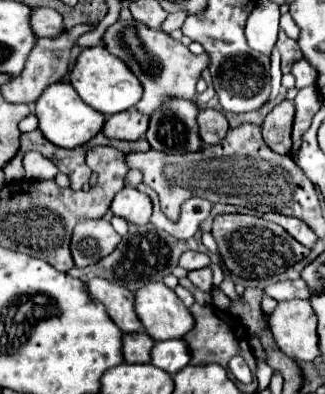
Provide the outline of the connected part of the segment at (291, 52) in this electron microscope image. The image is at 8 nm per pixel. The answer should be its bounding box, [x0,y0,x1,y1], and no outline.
[276,33,302,73]

